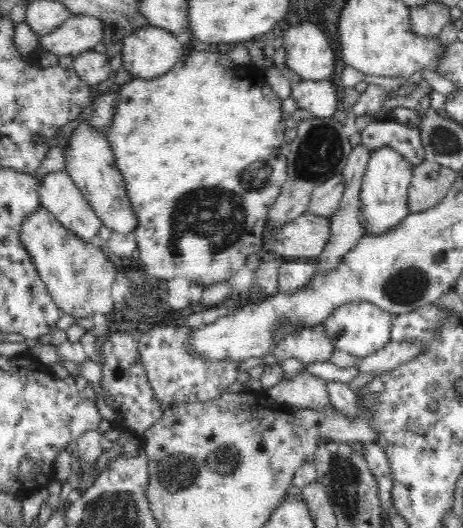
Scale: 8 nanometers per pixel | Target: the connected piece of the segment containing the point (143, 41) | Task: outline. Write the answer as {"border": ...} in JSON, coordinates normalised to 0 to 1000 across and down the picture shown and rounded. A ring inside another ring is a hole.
{"border":[[[317,47],[266,78],[261,127],[289,148],[326,150],[361,138],[400,97],[374,61]]]}

